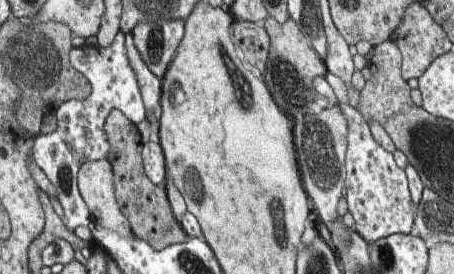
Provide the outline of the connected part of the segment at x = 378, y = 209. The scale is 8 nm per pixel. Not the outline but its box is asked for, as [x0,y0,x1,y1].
[338,103,414,243]

